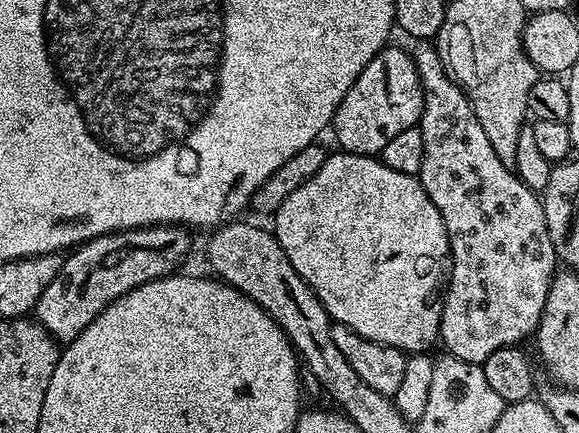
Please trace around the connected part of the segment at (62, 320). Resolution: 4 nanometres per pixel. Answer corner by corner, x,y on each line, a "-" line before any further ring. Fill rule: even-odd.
157,225
155,227
135,227
129,231
112,231
108,235
99,235
96,239
89,239
87,243
79,244
65,258
64,264
58,269
58,277
46,285
46,293
38,297
34,318
44,326
57,341
67,341
78,337
102,309
106,309
118,297
138,289
138,285
146,285
146,281
161,279
163,275
171,275
184,259
184,254
192,247
189,232
180,225

